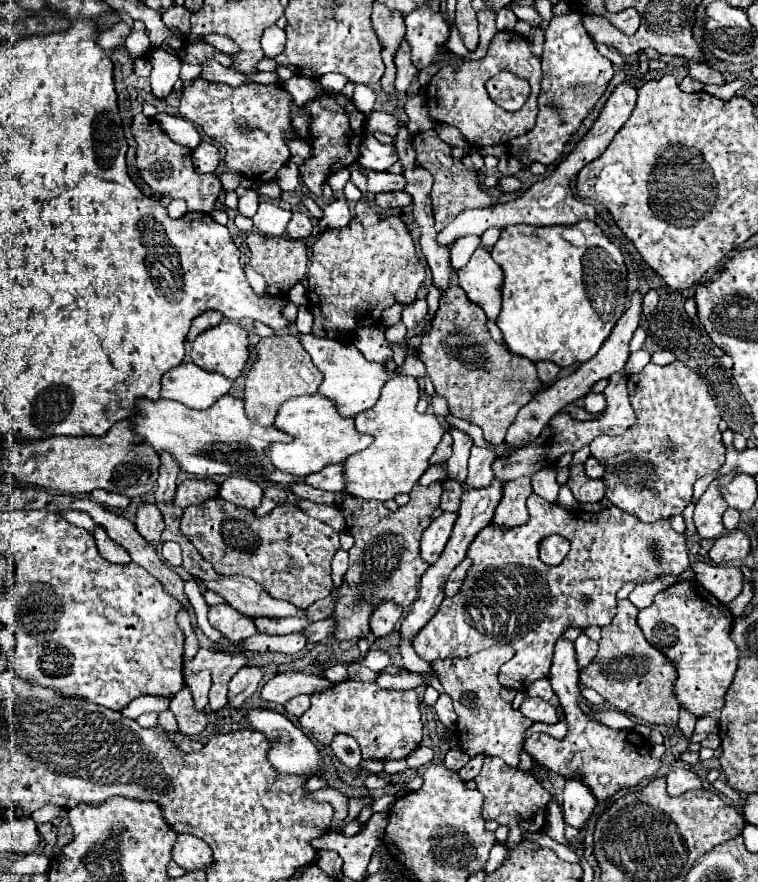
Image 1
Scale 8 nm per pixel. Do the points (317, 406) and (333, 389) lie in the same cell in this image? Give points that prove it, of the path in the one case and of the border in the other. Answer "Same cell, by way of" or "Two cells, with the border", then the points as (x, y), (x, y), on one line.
Two cells, with the border (317, 394), (333, 401), (338, 413), (342, 417), (354, 418)

